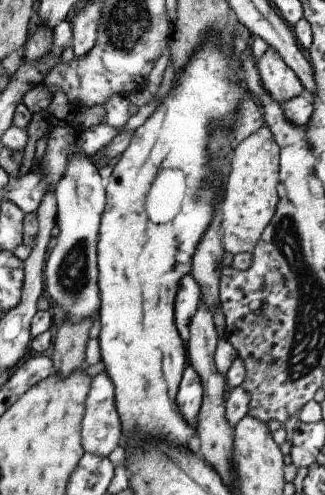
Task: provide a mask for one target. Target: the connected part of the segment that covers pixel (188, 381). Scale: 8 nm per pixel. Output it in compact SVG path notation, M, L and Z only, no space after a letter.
M187 364L183 368L178 390L176 393L176 406L179 413L185 418L188 424L193 427L196 424L196 417L201 405L203 388L195 370Z

